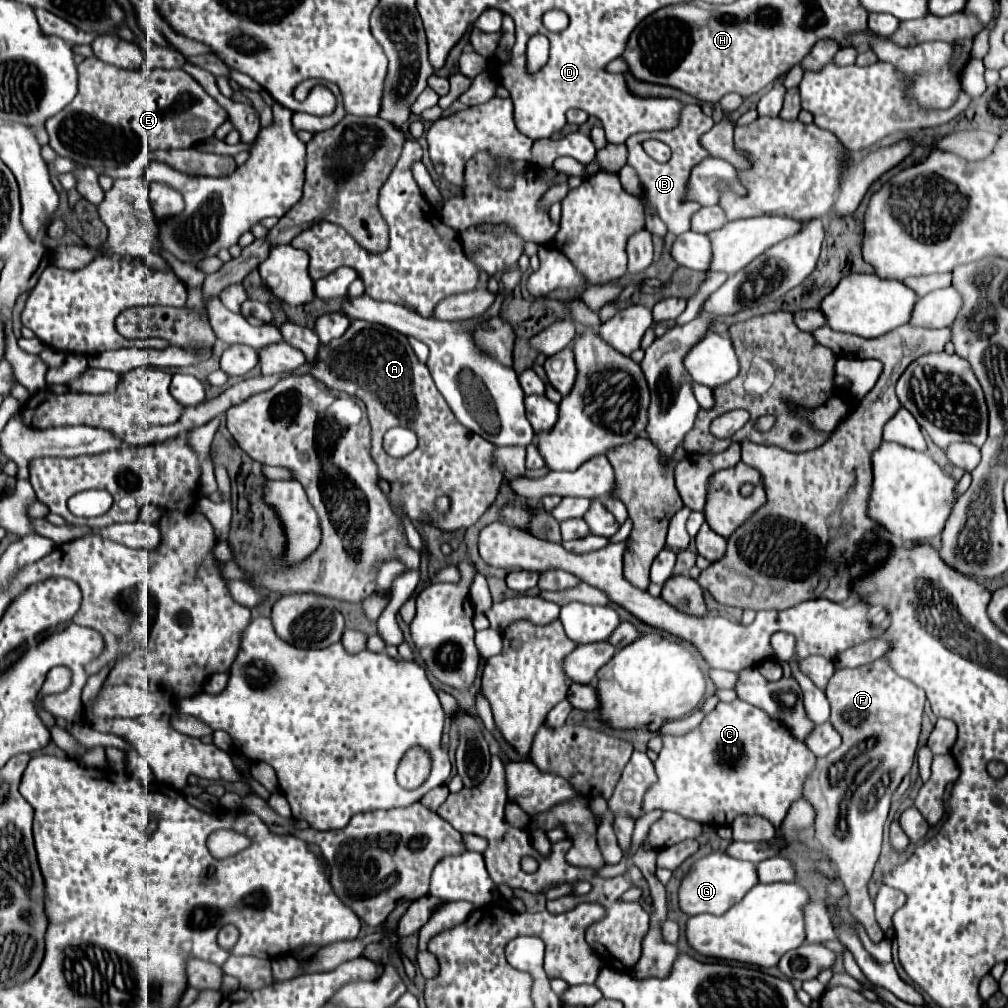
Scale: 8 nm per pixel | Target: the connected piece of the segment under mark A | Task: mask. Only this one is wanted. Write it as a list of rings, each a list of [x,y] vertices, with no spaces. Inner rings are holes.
[[[352,320],[342,338],[320,348],[310,374],[330,390],[346,392],[366,404],[372,426],[370,456],[378,466],[378,476],[390,482],[392,504],[400,506],[412,520],[422,520],[422,514],[426,512],[434,526],[442,530],[470,528],[494,502],[502,474],[506,478],[516,478],[526,470],[524,447],[496,448],[456,420],[428,368],[418,362],[408,338],[400,332],[384,328],[382,324]],[[394,426],[408,426],[418,434],[416,450],[402,458],[392,458],[382,448],[386,430]],[[442,494],[452,500],[446,516],[434,512],[434,500]]]

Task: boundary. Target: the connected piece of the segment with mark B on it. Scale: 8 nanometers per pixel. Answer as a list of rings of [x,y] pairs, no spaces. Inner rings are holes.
[[[688,104],[682,112],[682,120],[678,124],[678,128],[670,130],[670,132],[644,132],[644,134],[634,134],[626,140],[626,146],[628,146],[628,166],[632,166],[642,182],[642,188],[644,188],[644,196],[648,198],[650,206],[654,208],[654,212],[660,216],[660,220],[668,226],[668,232],[672,232],[674,236],[680,236],[684,232],[690,230],[690,222],[692,222],[692,216],[700,210],[700,204],[698,202],[692,202],[692,200],[686,200],[684,202],[684,196],[688,192],[688,182],[690,182],[690,172],[696,164],[700,164],[702,160],[710,158],[710,152],[702,148],[700,144],[700,136],[706,134],[710,128],[712,128],[714,120],[712,116],[706,116],[699,104]],[[644,140],[662,140],[666,142],[670,148],[672,148],[672,158],[668,162],[656,162],[654,158],[650,158],[644,148],[642,148],[642,142]]]

